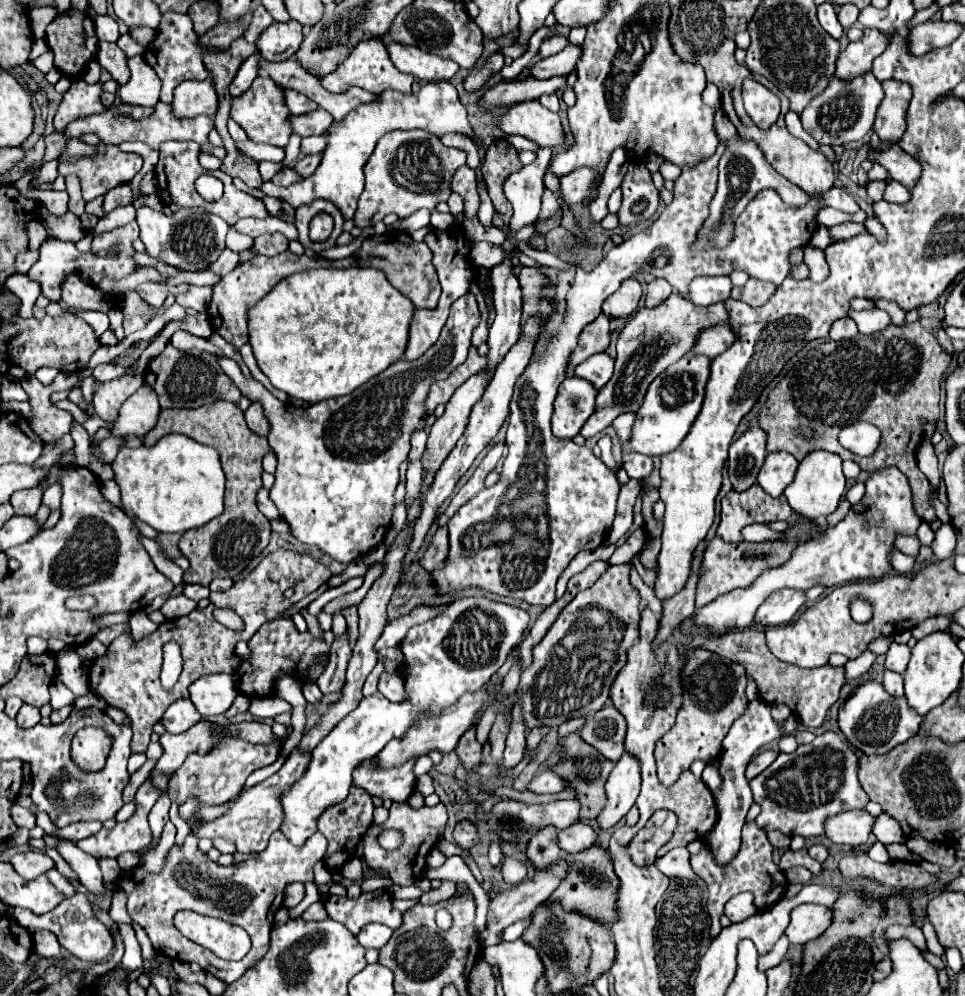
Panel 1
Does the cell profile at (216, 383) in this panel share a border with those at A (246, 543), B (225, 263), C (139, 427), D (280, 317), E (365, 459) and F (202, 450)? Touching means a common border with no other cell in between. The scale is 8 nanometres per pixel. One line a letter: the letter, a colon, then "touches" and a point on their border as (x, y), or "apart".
A: touches (202, 405)
B: apart
C: touches (155, 391)
D: apart
E: touches (229, 376)
F: apart

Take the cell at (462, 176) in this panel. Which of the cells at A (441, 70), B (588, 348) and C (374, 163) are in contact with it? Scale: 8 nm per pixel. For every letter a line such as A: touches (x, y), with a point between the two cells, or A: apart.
A: apart
B: apart
C: touches (453, 176)

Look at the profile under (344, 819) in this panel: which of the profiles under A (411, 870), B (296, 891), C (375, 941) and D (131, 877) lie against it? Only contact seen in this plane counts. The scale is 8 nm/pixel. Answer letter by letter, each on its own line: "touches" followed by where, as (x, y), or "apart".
A: touches (364, 833)
B: apart
C: apart
D: touches (327, 842)

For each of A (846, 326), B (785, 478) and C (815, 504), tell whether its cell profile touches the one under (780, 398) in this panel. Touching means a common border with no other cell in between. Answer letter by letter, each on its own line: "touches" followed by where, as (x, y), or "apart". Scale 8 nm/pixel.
A: touches (844, 340)
B: touches (786, 451)
C: touches (821, 449)

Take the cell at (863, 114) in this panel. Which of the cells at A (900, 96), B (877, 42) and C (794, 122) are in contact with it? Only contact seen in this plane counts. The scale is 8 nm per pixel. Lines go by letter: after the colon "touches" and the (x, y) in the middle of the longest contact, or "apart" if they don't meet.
A: touches (878, 105)
B: touches (851, 80)
C: touches (807, 132)

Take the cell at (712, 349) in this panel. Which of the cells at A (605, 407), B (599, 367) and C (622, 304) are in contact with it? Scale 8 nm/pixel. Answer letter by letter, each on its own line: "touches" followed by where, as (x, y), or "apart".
A: touches (701, 330)
B: apart
C: apart

